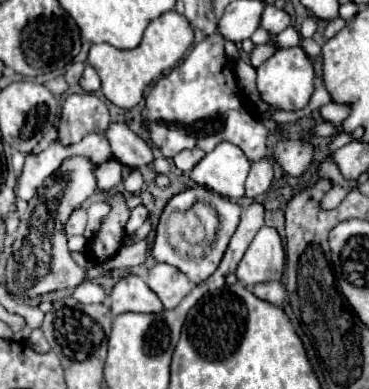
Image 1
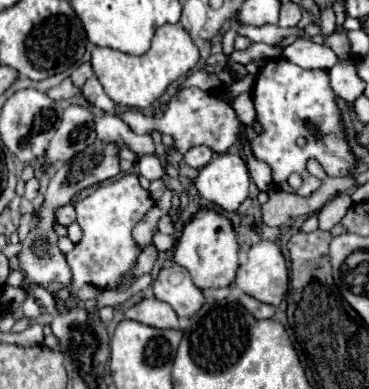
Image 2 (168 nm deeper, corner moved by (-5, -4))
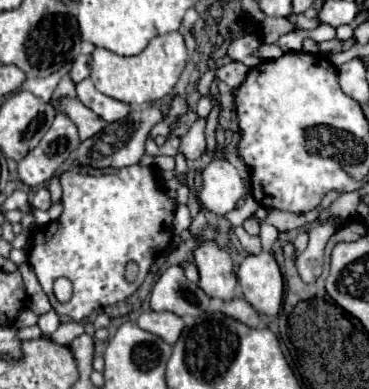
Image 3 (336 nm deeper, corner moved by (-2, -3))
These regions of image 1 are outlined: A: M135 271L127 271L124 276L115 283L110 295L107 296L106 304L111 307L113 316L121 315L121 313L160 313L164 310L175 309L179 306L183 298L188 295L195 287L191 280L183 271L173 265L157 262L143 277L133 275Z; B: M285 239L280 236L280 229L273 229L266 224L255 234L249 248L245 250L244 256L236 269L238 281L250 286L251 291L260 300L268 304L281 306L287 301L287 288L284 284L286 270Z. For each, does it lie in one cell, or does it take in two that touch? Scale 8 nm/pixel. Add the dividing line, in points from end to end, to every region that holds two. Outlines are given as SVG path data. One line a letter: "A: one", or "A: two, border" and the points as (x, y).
A: two, border (144, 276), (148, 288), (160, 300), (164, 309)
B: two, border (283, 279), (267, 280), (263, 283), (255, 283), (251, 287)

